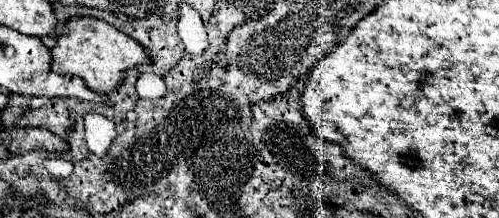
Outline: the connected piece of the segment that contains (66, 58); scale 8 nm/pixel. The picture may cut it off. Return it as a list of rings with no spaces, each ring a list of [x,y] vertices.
[[[72,17],[64,25],[64,33],[56,37],[56,45],[50,49],[52,71],[58,75],[80,75],[84,83],[96,91],[106,93],[118,87],[124,79],[124,69],[138,63],[148,63],[148,55],[140,43],[124,35],[110,23],[96,17]]]

